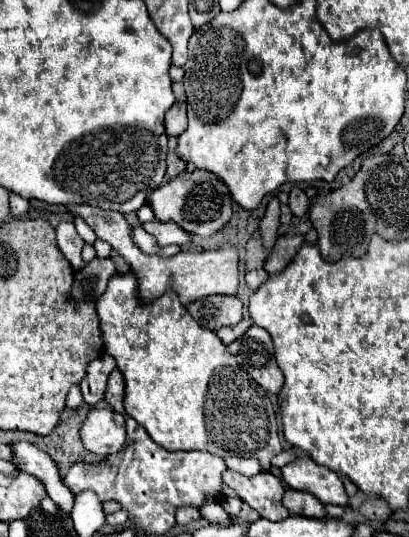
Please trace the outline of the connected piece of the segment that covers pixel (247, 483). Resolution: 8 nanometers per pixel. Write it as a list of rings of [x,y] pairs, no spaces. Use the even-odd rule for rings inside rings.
[[[224,472],[224,484],[236,490],[236,494],[250,504],[262,518],[268,520],[284,520],[288,516],[288,510],[282,506],[282,482],[270,474],[270,472],[260,472],[252,478],[246,478],[238,472]]]

